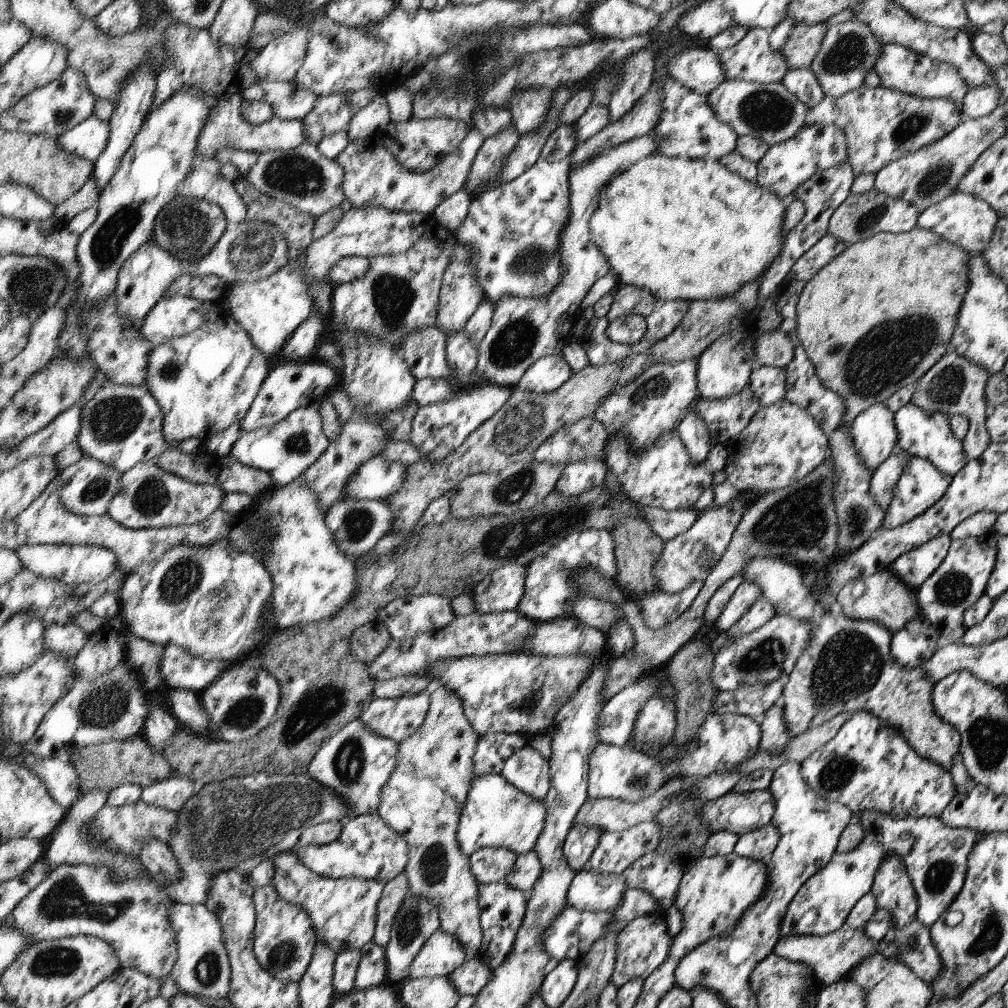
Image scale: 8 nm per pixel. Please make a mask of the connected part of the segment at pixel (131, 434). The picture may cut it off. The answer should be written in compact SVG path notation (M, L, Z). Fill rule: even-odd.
M110 381L84 406L82 417L84 426L78 438L78 445L82 446L85 455L116 466L123 474L142 462L156 459L170 448L196 454L198 448L203 445L197 438L188 438L179 444L171 444L164 440L163 410L146 386L129 386Z

